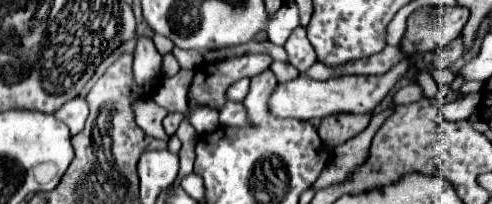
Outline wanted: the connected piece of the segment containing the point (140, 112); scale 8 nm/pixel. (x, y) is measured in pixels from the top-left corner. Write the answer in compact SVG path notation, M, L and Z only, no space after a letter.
M139 100L133 108L135 112L135 118L137 118L137 124L139 128L151 136L151 138L159 138L159 140L169 140L169 136L165 134L163 130L163 118L167 116L167 112L163 108L159 108L153 100Z

